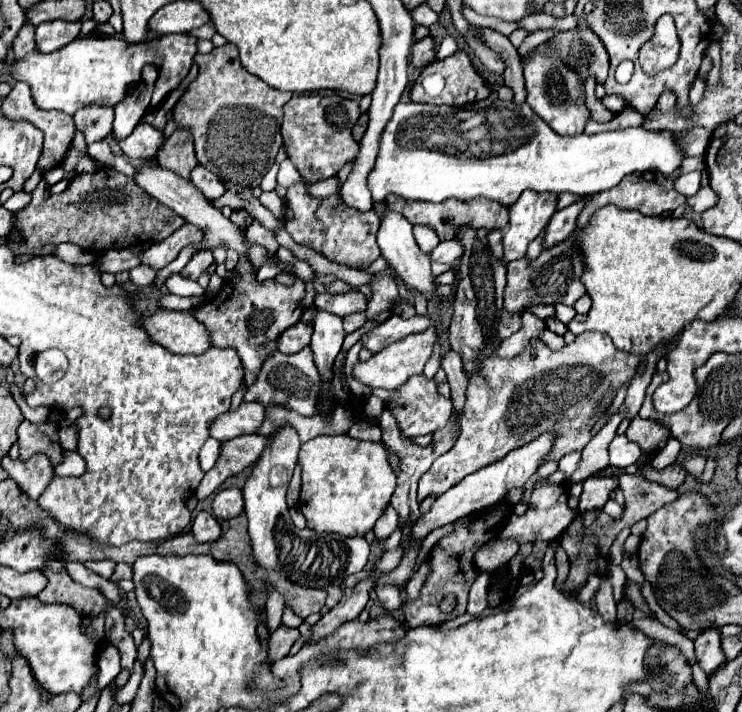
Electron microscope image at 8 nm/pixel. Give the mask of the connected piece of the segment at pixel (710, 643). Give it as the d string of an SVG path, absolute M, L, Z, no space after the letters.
M716 629L702 631L702 635L694 641L694 645L696 645L698 665L704 669L708 677L726 663L726 655L720 645L720 633Z

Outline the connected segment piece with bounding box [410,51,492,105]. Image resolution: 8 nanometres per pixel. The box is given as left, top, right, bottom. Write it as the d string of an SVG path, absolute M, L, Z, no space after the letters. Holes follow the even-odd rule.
M456 51L444 61L432 61L426 65L420 79L414 83L410 91L410 99L416 103L438 103L438 105L466 105L470 101L480 101L490 95L490 85L482 79L482 75L474 69L470 57L464 51ZM440 73L446 79L444 91L436 97L428 97L422 89L422 79L426 75ZM470 93L470 101L468 101Z

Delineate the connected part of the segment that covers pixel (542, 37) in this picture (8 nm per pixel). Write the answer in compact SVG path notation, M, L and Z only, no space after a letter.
M543 29L530 33L518 47L518 54L520 56L526 55L537 46L551 39L555 35L555 33L556 31L553 29Z

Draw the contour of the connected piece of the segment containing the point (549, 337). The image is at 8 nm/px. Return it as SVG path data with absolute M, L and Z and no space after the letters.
M545 329L540 334L540 339L548 345L552 350L558 351L566 345L564 342L564 338L562 336L559 336L555 334L554 332L550 331L549 329Z

